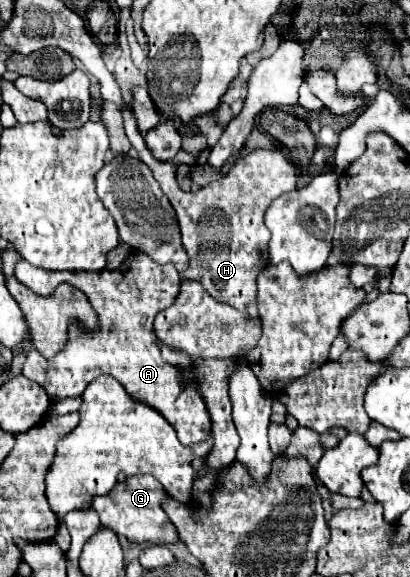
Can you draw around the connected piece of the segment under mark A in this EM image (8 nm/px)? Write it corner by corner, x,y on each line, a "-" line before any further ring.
134,251
122,263
120,279
106,279
106,271
46,271
40,267
32,267
28,261
20,261
16,265
16,279
40,295
50,295
62,281
66,281
86,293
100,319
100,331
96,333
86,333
74,325
70,329
70,341
66,349
50,361
52,367
38,365
36,349
26,355
22,373
28,379
40,383
52,401
80,397
88,383
92,383
92,379
108,373
116,377
132,397
158,409
176,429
178,439
184,445
208,439
210,417
202,395
194,387
184,387
182,381
184,377
188,377
188,367
194,363
194,359
170,351
152,333
154,315
166,309
180,291
180,277
172,263
160,265
148,259
148,255
140,255
140,251

